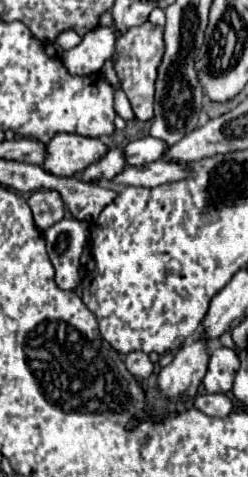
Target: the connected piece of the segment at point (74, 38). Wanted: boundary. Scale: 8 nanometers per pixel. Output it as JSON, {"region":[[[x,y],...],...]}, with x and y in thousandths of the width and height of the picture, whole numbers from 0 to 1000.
{"region":[[[294,63],[246,67],[246,75],[230,75],[230,84],[222,84],[222,92],[238,92],[254,105],[270,105],[270,92],[319,92],[319,88],[327,88],[327,80]]]}

